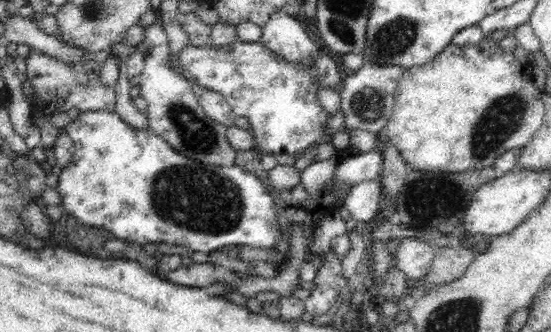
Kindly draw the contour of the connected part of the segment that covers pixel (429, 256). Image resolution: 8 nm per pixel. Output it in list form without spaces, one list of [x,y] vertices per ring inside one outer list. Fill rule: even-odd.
[[[405,237],[400,240],[395,256],[398,268],[408,280],[419,281],[430,272],[435,253],[419,238]]]

